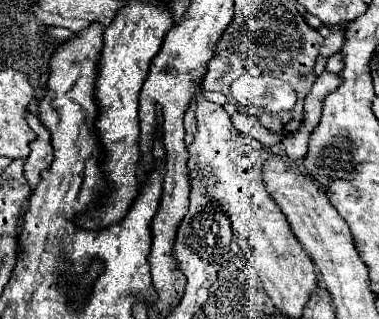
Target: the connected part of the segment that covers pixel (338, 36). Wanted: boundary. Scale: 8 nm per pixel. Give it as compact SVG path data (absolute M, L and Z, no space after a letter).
M347 25L335 29L335 31L325 39L323 49L321 49L321 55L323 55L323 57L331 57L333 53L341 51L341 47L343 47L343 43L345 43L345 27L347 27Z

